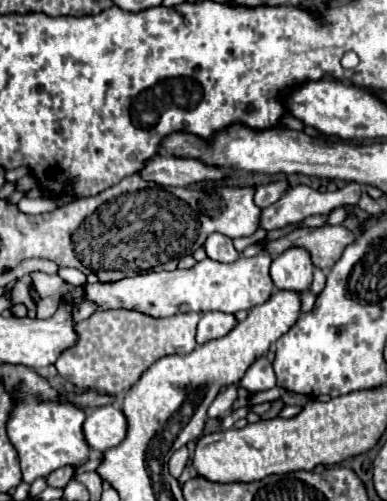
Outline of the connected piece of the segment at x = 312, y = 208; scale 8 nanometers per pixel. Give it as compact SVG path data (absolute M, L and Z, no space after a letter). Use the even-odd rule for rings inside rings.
M350 182L336 192L318 192L310 186L296 186L288 194L284 194L276 204L262 210L260 226L266 230L284 228L288 224L302 222L312 214L328 216L332 210L342 206L358 204L362 194L362 186L358 182Z

